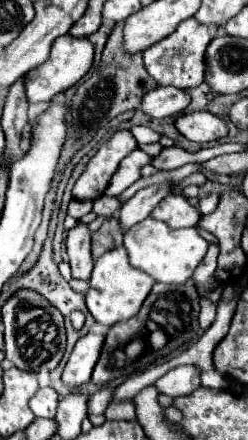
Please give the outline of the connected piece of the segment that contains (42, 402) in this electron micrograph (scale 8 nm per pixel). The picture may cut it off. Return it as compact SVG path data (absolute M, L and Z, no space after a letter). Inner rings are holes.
M43 387L35 393L35 397L29 401L29 407L33 409L33 413L37 417L47 417L47 419L53 419L55 417L55 409L57 409L57 403L59 403L59 395L55 389L51 387Z

